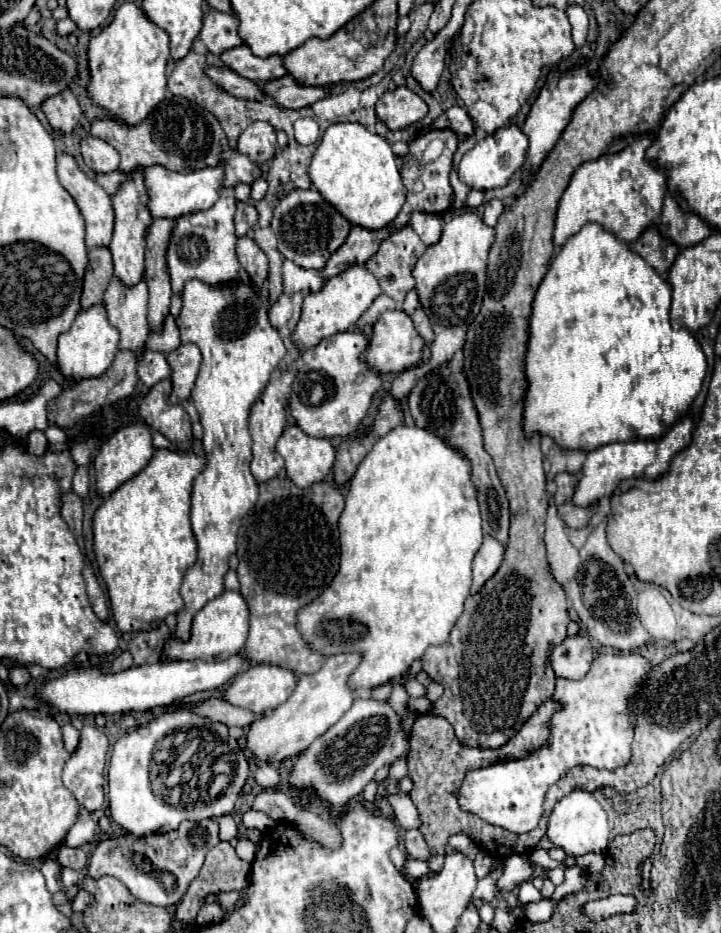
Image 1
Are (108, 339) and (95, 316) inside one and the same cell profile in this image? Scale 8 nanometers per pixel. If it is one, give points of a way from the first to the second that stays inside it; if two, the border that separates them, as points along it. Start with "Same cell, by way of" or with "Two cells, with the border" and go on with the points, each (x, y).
Same cell, by way of (103, 328)

